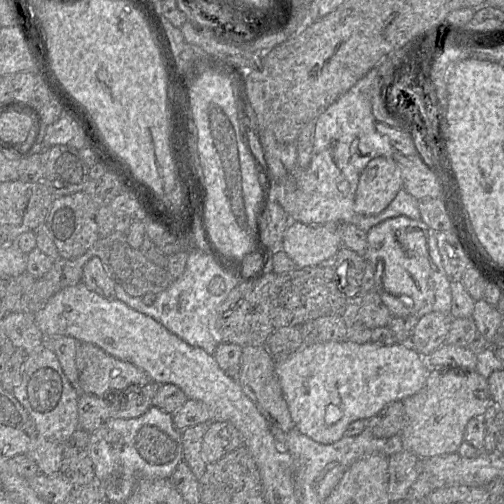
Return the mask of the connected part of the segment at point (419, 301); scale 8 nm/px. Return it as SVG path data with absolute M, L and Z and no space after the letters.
M398 216L389 218L372 227L367 232L367 242L368 247L363 258L374 267L374 290L389 309L391 317L408 315L422 317L430 312L450 314L452 302L451 281L443 267L434 230L420 219L413 220L406 216Z

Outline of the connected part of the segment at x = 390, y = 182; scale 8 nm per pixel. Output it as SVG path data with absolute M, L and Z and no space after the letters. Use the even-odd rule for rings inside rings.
M376 157L362 171L353 209L357 214L375 216L383 212L403 188L401 172L393 157Z

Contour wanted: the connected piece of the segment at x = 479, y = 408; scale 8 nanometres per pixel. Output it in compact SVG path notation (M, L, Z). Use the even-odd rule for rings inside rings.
M430 369L424 387L402 401L405 408L405 425L399 433L402 447L420 459L458 454L468 421L482 417L493 403L487 379L477 371L467 371L466 374L446 371Z

